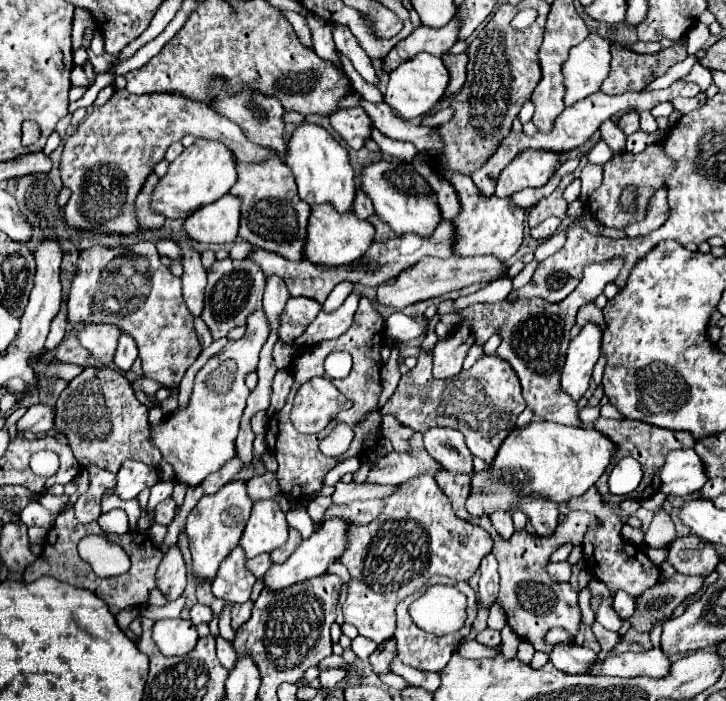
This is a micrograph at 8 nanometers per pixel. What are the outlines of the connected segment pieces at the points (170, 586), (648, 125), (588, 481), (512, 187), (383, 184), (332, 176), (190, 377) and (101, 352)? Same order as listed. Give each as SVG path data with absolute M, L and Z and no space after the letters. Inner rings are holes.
M172 547L156 573L156 587L160 589L160 593L166 597L166 601L174 601L184 593L186 587L186 565L182 559L182 553L178 547Z
M642 111L642 113L640 113L640 129L642 129L644 133L654 133L654 131L658 131L656 119L652 117L650 111Z
M532 421L526 429L514 429L500 445L494 461L488 469L472 473L470 497L466 511L472 517L492 515L494 511L512 513L516 495L546 497L554 503L564 503L592 487L608 467L616 447L604 439L596 429L568 427L552 421ZM520 469L526 473L526 481L520 487Z
M524 151L504 171L496 181L496 197L508 197L526 187L542 187L548 181L548 175L554 171L558 153L550 151Z
M380 159L370 165L366 165L360 171L360 189L372 199L374 211L380 215L384 223L392 227L394 233L416 233L416 235L428 235L432 233L440 223L440 211L436 207L436 197L432 195L432 189L428 183L416 173L412 163L394 161L394 159Z
M304 121L288 139L286 165L294 173L300 199L304 199L308 205L330 203L338 213L352 211L352 203L356 195L356 175L348 163L346 149L340 147L340 143L332 139L326 129Z
M223 337L218 341L214 341L210 347L203 350L197 360L188 368L182 381L180 382L180 392L178 397L178 408L175 410L176 413L178 410L184 409L188 406L190 395L192 393L194 379L197 372L206 364L206 362L212 356L218 354L218 352L228 343L228 338Z
M92 325L92 327L80 327L80 345L88 349L96 359L100 359L104 365L110 365L114 361L114 353L118 347L120 329L112 325Z

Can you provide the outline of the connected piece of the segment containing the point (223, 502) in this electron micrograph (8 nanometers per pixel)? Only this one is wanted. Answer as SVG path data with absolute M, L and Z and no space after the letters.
M232 481L232 483L226 483L220 491L212 495L204 495L186 519L186 535L188 535L190 553L192 553L192 575L196 579L196 585L204 581L214 581L220 563L230 555L230 551L240 541L244 523L248 521L248 515L252 509L252 501L248 499L244 487L246 487L246 481Z

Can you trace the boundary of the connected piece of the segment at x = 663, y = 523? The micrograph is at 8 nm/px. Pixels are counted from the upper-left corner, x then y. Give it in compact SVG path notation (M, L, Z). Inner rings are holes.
M660 509L654 515L654 519L652 519L652 523L646 531L646 537L644 537L646 545L648 547L664 547L664 545L672 543L676 537L678 535L676 535L676 529L674 529L674 523L672 523L670 515L664 509Z

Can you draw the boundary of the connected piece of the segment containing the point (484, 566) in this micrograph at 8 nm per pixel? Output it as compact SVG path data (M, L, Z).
M488 553L480 563L480 583L478 583L478 603L486 609L490 609L496 603L498 597L498 571L496 571L496 559L492 553Z

